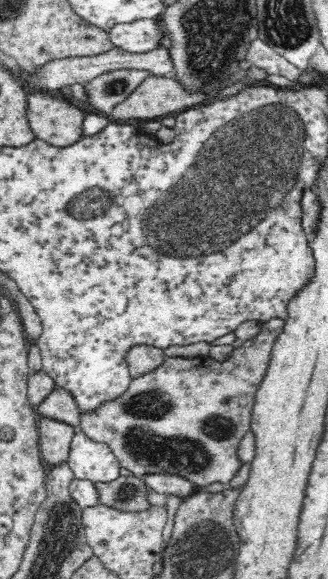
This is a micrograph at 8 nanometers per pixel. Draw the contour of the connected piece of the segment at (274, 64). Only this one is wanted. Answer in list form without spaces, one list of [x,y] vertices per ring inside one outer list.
[[[259,38],[249,44],[245,58],[247,63],[264,70],[266,74],[279,74],[291,81],[297,81],[303,72]]]

